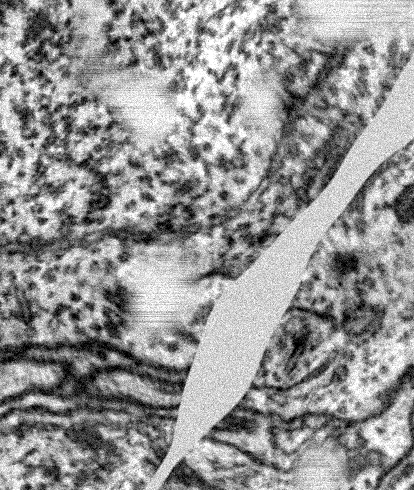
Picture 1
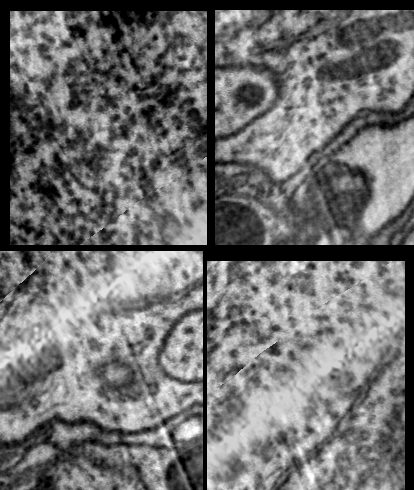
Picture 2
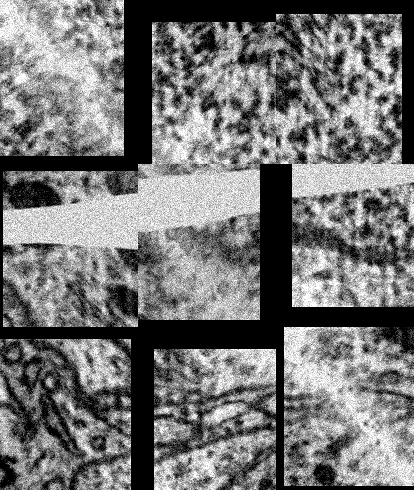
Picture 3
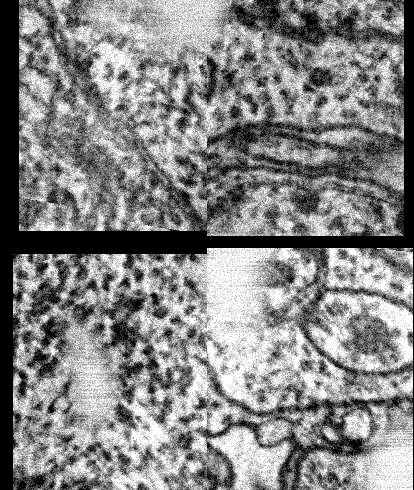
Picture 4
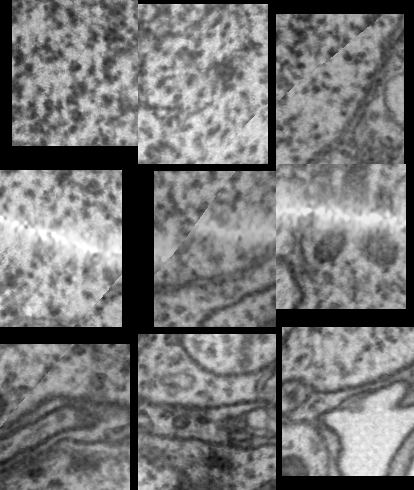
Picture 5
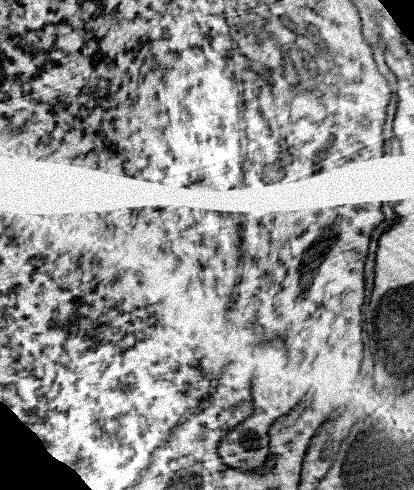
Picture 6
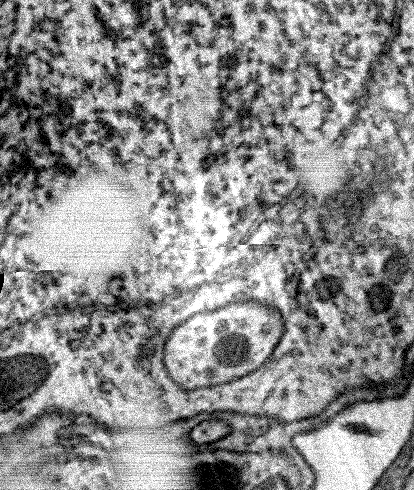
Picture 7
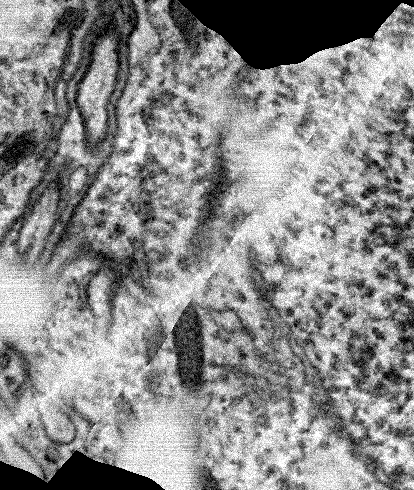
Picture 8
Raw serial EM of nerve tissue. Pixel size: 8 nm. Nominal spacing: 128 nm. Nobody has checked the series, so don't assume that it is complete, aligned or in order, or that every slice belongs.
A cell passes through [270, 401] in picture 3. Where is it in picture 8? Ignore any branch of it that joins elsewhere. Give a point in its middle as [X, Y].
[99, 79]

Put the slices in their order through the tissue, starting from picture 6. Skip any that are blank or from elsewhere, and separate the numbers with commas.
6, 2, 7, 5, 4, 1, 8, 3

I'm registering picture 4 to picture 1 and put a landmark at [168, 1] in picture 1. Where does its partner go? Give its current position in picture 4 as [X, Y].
[47, 274]

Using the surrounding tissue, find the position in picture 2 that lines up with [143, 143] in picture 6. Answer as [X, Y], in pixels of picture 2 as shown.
[224, 408]

